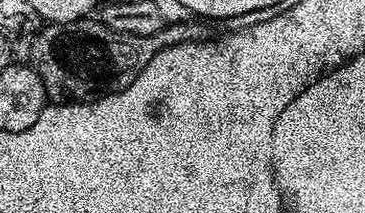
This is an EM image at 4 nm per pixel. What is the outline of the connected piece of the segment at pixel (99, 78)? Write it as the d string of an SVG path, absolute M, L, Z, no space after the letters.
M90 16L68 24L49 24L37 31L33 42L31 65L43 80L46 95L53 100L92 100L102 94L127 88L143 68L157 57L163 48L199 42L206 37L197 20L173 22L162 25L161 31L152 36L131 36L107 28L104 22Z

